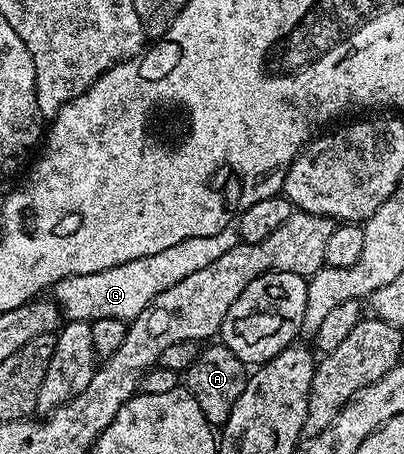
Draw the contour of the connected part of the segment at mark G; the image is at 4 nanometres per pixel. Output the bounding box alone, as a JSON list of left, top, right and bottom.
[54,226,238,322]

